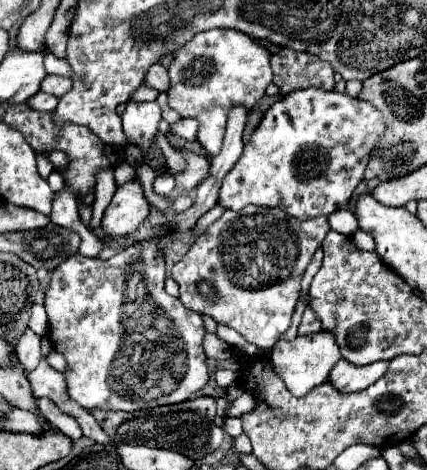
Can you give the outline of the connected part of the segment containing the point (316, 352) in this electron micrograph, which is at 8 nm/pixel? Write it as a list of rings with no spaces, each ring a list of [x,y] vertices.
[[[322,331],[314,333],[314,335],[306,335],[306,337],[296,337],[294,341],[278,341],[270,353],[270,363],[276,371],[276,375],[284,381],[286,389],[294,397],[304,397],[316,385],[326,383],[330,369],[336,365],[338,359],[340,359],[340,353],[338,353],[338,345],[336,345],[334,337],[330,337],[330,333],[322,333]]]

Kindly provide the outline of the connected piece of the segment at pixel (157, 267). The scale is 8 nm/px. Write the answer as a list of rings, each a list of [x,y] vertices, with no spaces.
[[[232,109],[230,121],[226,127],[224,147],[218,157],[210,159],[210,175],[196,187],[196,199],[192,207],[184,213],[178,213],[170,219],[170,227],[164,227],[168,241],[154,247],[152,241],[142,241],[132,245],[118,255],[102,261],[98,257],[74,255],[58,265],[52,273],[48,293],[46,293],[46,313],[48,313],[48,339],[54,343],[54,349],[64,353],[68,361],[66,381],[70,397],[80,403],[84,409],[114,409],[114,411],[138,411],[154,409],[158,405],[172,405],[190,399],[210,381],[208,357],[204,353],[204,335],[206,327],[200,313],[190,313],[176,297],[170,297],[164,291],[166,279],[166,249],[172,245],[176,235],[186,233],[196,225],[196,221],[218,203],[218,189],[226,173],[234,167],[242,155],[242,129],[246,125],[246,111]]]

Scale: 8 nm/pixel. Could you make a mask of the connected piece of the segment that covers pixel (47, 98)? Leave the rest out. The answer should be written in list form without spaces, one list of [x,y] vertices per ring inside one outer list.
[[[38,91],[34,97],[30,97],[30,101],[26,101],[30,105],[30,109],[36,109],[36,111],[54,111],[56,105],[58,105],[58,99],[54,95],[48,95],[48,93],[42,93]]]

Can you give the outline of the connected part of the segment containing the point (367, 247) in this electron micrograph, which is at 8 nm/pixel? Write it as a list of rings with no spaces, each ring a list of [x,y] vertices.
[[[356,231],[352,235],[352,241],[360,251],[374,251],[374,237],[370,237],[366,231]]]

